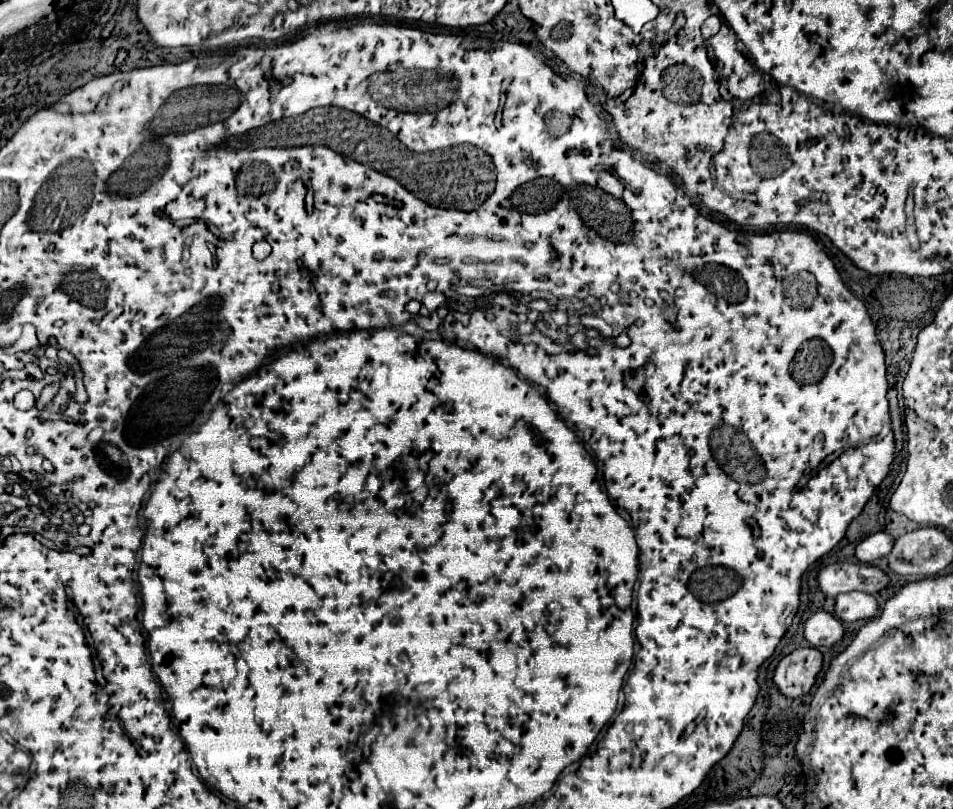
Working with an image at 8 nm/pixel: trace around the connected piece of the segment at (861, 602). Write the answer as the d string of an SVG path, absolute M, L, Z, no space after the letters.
M848 592L836 598L836 616L844 622L870 620L876 616L876 612L878 612L878 602L874 596Z

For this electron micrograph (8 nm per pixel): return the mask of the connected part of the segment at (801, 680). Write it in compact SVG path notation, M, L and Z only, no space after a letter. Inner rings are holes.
M796 648L790 656L782 658L776 672L774 684L788 698L798 698L810 692L820 670L822 670L822 652L816 648Z

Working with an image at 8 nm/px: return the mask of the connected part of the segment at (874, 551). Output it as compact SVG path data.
M876 532L866 536L858 546L856 546L856 558L860 562L874 562L890 554L894 546L894 536L888 532Z

